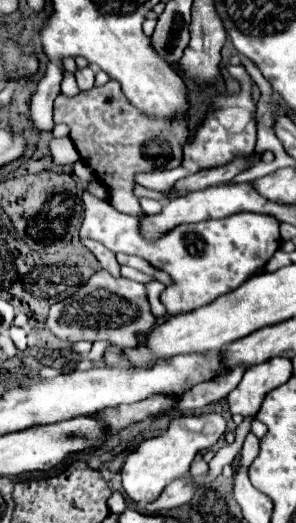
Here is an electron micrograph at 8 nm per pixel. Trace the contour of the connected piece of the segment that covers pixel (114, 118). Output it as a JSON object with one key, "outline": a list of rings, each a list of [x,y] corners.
{"outline":[[[116,80],[74,98],[58,96],[54,102],[54,122],[70,126],[80,158],[96,172],[98,180],[110,188],[110,204],[130,216],[140,216],[142,208],[132,194],[138,172],[168,170],[182,162],[182,150],[188,142],[188,114],[176,114],[172,120],[150,118],[132,106],[120,90]]]}

